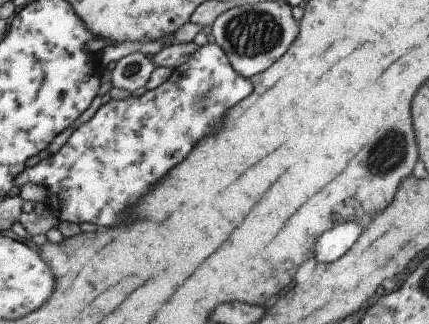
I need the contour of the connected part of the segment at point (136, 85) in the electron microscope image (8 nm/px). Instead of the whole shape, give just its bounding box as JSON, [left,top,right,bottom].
[108,52,154,94]

